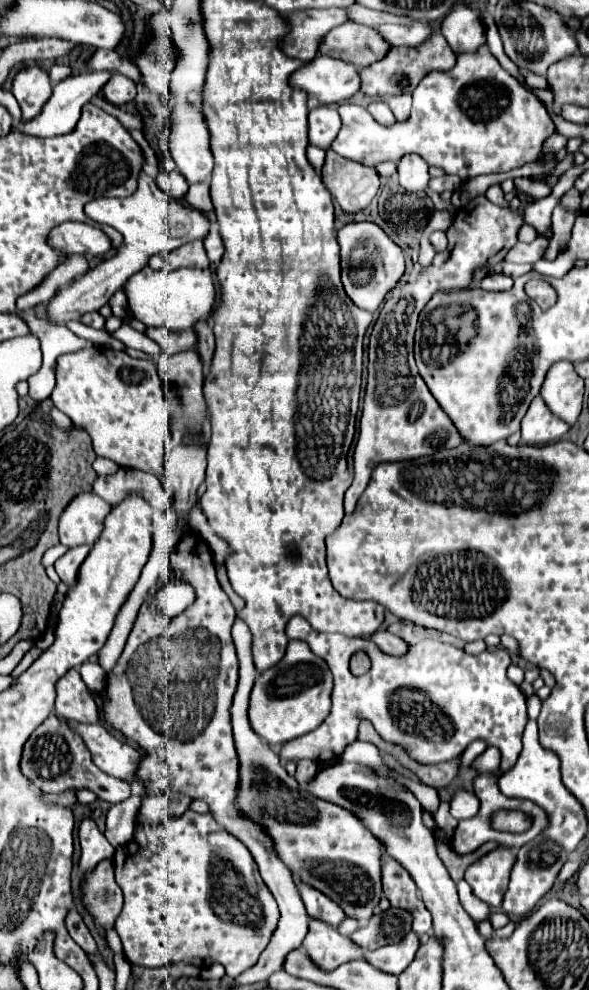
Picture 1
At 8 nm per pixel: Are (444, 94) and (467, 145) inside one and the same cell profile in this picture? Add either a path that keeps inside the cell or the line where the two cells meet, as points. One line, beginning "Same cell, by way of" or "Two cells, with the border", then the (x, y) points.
Same cell, by way of (454, 120)

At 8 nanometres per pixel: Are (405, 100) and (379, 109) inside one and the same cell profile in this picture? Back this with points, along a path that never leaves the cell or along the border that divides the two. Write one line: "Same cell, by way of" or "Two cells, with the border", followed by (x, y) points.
Two cells, with the border (387, 101), (389, 107), (391, 108), (391, 111), (393, 112), (393, 115), (395, 116), (396, 122)

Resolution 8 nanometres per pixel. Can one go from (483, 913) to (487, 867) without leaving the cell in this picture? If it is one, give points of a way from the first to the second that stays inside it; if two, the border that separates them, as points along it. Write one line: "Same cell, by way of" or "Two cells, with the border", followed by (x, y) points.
Two cells, with the border (464, 880), (471, 886), (471, 889), (473, 890), (473, 895), (481, 899), (481, 901), (484, 901), (490, 907), (491, 911)

